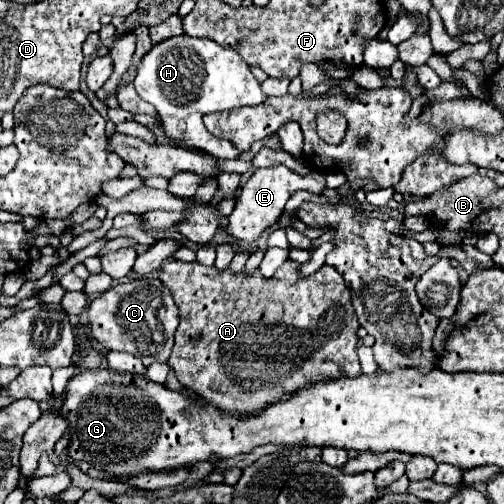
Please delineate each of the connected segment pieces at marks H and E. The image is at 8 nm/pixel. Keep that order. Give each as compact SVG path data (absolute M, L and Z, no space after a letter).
M187 34L173 36L153 46L139 64L133 84L137 94L157 110L157 120L169 140L183 148L203 150L219 160L239 158L241 152L237 152L231 142L211 136L201 118L217 110L257 106L267 100L247 62L235 50L223 48L213 40L191 38Z
M285 166L255 170L253 176L241 188L239 198L235 200L235 208L233 208L231 216L229 216L225 234L235 238L235 240L243 240L243 242L257 240L265 228L273 226L279 220L279 216L285 210L285 202L293 196L295 190L307 190L321 195L326 188L325 178L326 176L319 172L314 172L314 175L309 173L307 176L299 176L299 174L291 172Z

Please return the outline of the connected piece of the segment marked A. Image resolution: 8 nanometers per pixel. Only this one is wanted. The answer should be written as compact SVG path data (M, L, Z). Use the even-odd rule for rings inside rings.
M173 260L173 262L165 262L159 268L159 280L171 290L171 296L179 308L179 328L175 332L175 346L169 358L169 366L175 370L177 380L187 386L189 390L197 392L199 396L203 396L207 402L217 404L217 408L225 408L225 412L255 412L255 410L263 410L269 404L275 404L277 400L285 400L291 396L291 392L297 392L305 386L309 386L311 382L325 382L325 380L335 380L341 376L359 376L361 374L361 366L359 366L359 358L357 358L357 316L353 312L353 304L351 304L351 292L347 288L347 284L341 280L341 276L337 276L335 268L331 266L321 266L313 276L309 278L299 278L299 264L295 262L285 262L273 278L265 280L259 270L255 270L253 276L233 276L229 270L225 272L217 272L217 268L213 266L201 266L199 262L181 262L181 260Z

